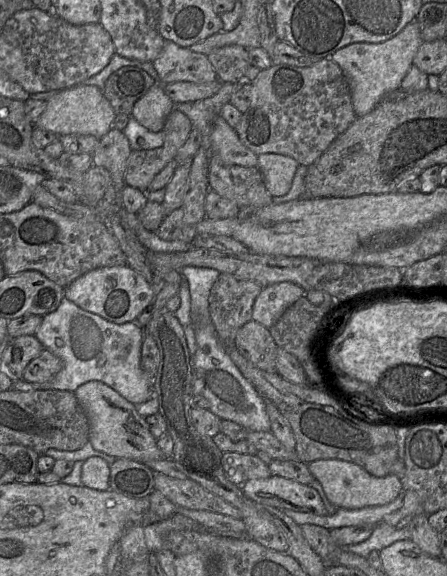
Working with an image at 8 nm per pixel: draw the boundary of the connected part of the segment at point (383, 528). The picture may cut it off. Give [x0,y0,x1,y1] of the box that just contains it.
[345,522,410,558]

